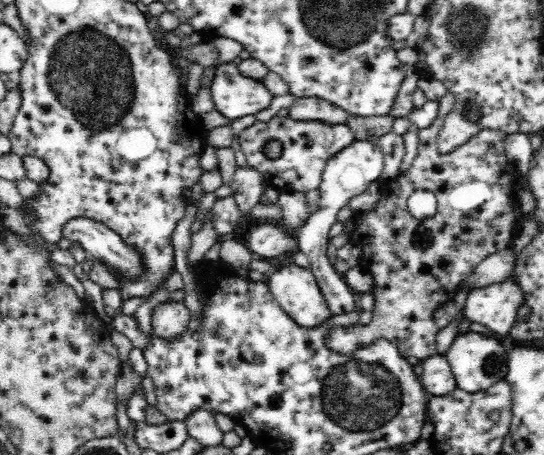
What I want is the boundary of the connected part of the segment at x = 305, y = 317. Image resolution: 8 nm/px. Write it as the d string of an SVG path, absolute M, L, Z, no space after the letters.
M294 262L281 264L281 266L273 268L268 274L266 283L269 285L274 299L281 305L281 308L295 320L297 324L305 328L313 328L313 326L321 324L323 320L327 320L332 314L319 288L316 276L310 268L301 267Z

